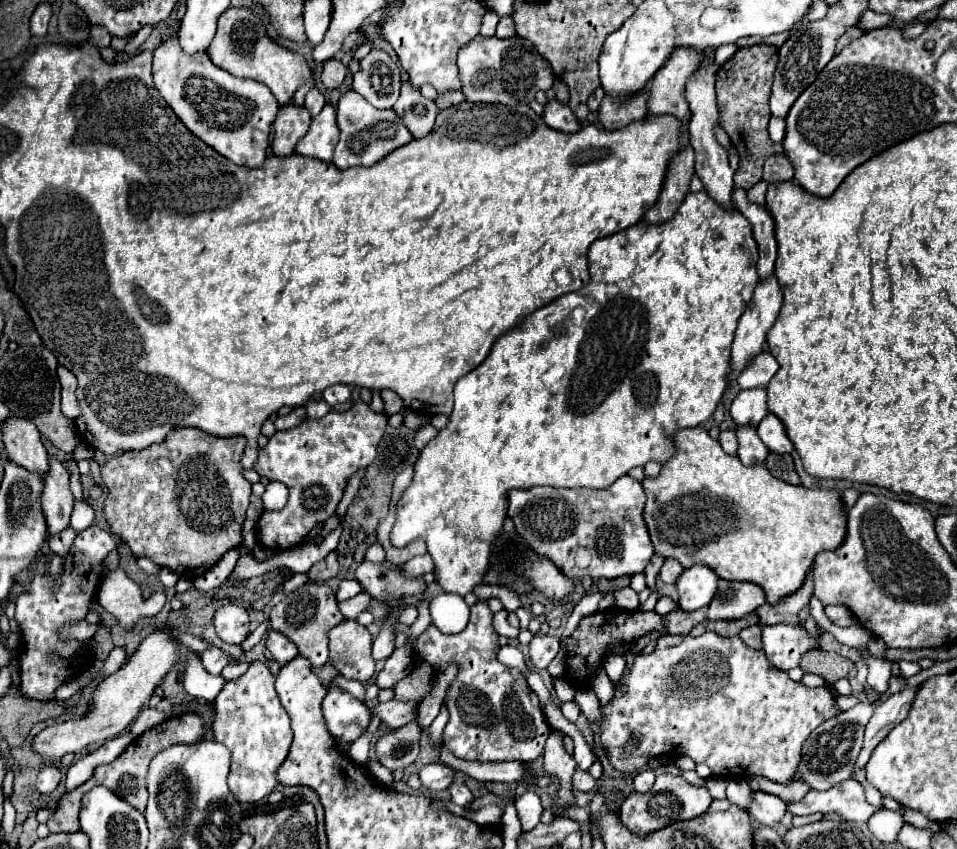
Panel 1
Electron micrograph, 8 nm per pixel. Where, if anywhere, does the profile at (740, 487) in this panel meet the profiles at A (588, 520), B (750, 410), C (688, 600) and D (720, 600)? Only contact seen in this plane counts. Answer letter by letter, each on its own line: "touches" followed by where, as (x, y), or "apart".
A: touches (644, 517)
B: apart
C: touches (706, 566)
D: touches (748, 582)

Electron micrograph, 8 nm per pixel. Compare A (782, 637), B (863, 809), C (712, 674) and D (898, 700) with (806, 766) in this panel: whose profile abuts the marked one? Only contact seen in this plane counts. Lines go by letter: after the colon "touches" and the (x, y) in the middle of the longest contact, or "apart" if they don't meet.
A: apart
B: touches (831, 786)
C: touches (807, 738)
D: touches (862, 743)

